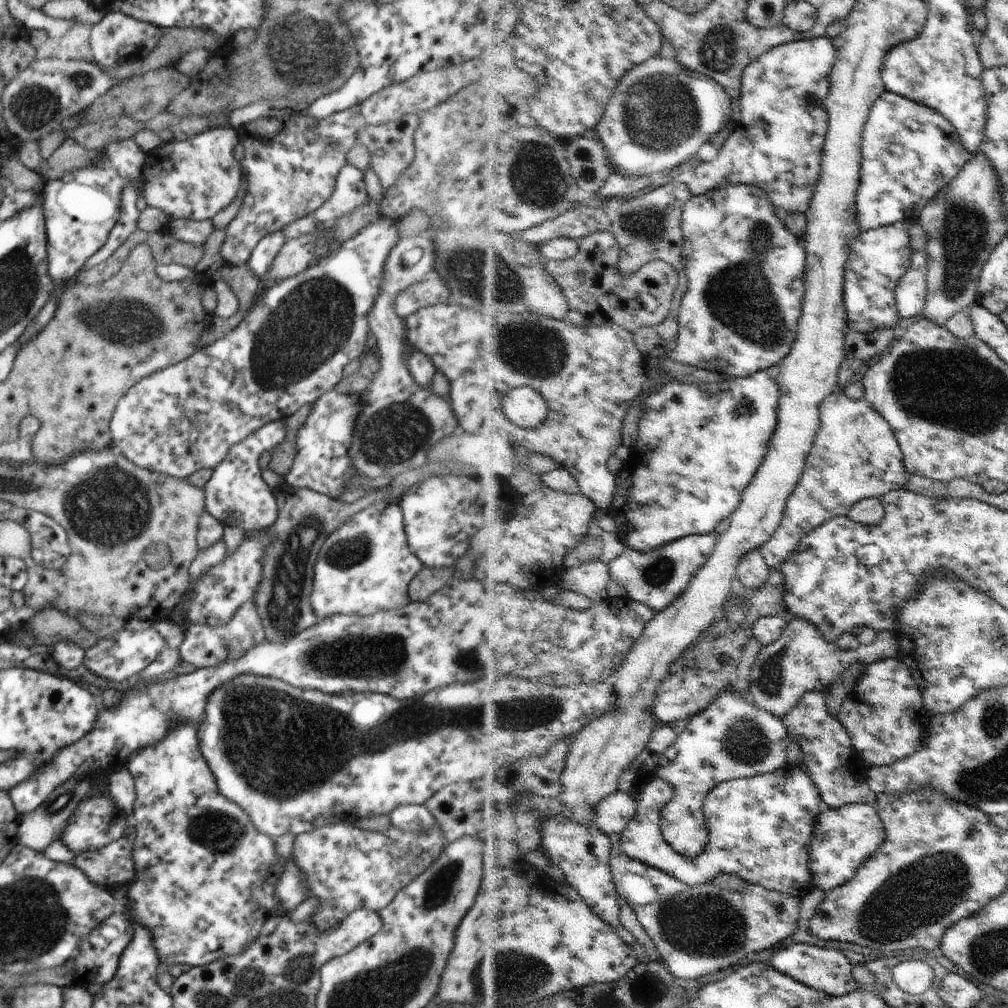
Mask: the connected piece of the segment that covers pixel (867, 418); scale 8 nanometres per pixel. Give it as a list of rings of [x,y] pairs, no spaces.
[[[834,392],[823,405],[822,420],[823,428],[820,429],[819,436],[815,440],[815,448],[808,457],[803,480],[800,481],[789,500],[783,525],[780,526],[775,537],[763,546],[763,553],[767,556],[773,570],[780,569],[794,553],[798,553],[799,546],[811,532],[835,518],[849,515],[852,509],[863,500],[872,497],[884,498],[892,491],[904,489],[906,482],[913,475],[908,470],[903,447],[895,428],[867,398],[855,401],[845,392]]]

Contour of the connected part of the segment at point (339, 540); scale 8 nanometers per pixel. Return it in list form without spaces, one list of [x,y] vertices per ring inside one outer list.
[[[374,501],[334,531],[319,550],[310,595],[312,608],[320,621],[334,615],[365,617],[378,611],[404,608],[410,602],[408,594],[410,581],[422,567],[420,559],[410,550],[403,523],[403,512],[398,502]]]

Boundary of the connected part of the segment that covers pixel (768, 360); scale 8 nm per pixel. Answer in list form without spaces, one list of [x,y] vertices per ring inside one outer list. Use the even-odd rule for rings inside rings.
[[[732,183],[703,195],[696,195],[687,204],[683,227],[687,238],[683,255],[690,282],[687,296],[684,297],[682,308],[680,308],[679,346],[674,352],[669,353],[670,358],[690,366],[718,371],[720,374],[726,374],[728,378],[751,377],[760,371],[777,369],[787,360],[787,356],[790,356],[799,337],[800,321],[803,320],[803,310],[807,298],[807,260],[809,257],[806,240],[791,231],[787,221],[777,213],[771,194],[768,194],[767,190],[748,183]]]

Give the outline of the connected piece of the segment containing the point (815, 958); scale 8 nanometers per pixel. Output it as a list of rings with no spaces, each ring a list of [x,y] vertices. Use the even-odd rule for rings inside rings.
[[[797,943],[787,949],[776,950],[771,965],[784,974],[792,975],[800,982],[807,983],[812,988],[825,991],[831,996],[843,997],[859,991],[860,984],[856,982],[852,970],[854,965],[842,951],[825,949],[807,943]]]

